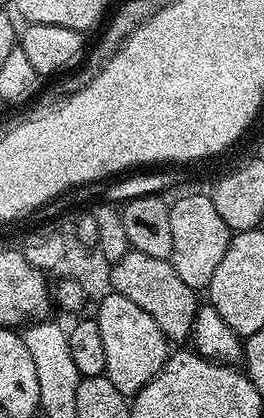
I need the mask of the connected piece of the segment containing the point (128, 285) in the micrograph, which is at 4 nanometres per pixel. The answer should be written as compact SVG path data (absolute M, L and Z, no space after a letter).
M131 249L118 263L109 267L109 273L112 290L135 301L135 305L139 305L139 309L146 311L154 319L155 325L163 329L166 339L181 345L184 339L186 342L192 336L195 313L199 306L198 292L179 278L179 273L175 273L168 259L147 257L147 253Z

